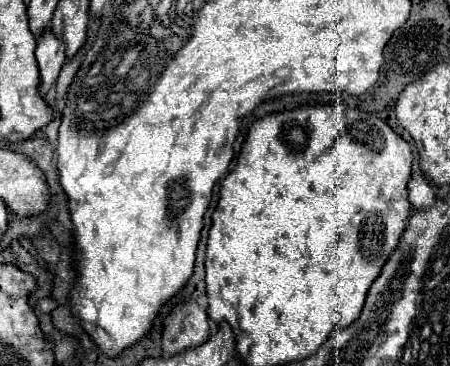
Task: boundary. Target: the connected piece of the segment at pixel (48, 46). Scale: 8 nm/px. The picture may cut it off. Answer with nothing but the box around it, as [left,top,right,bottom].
[35,30,65,96]

